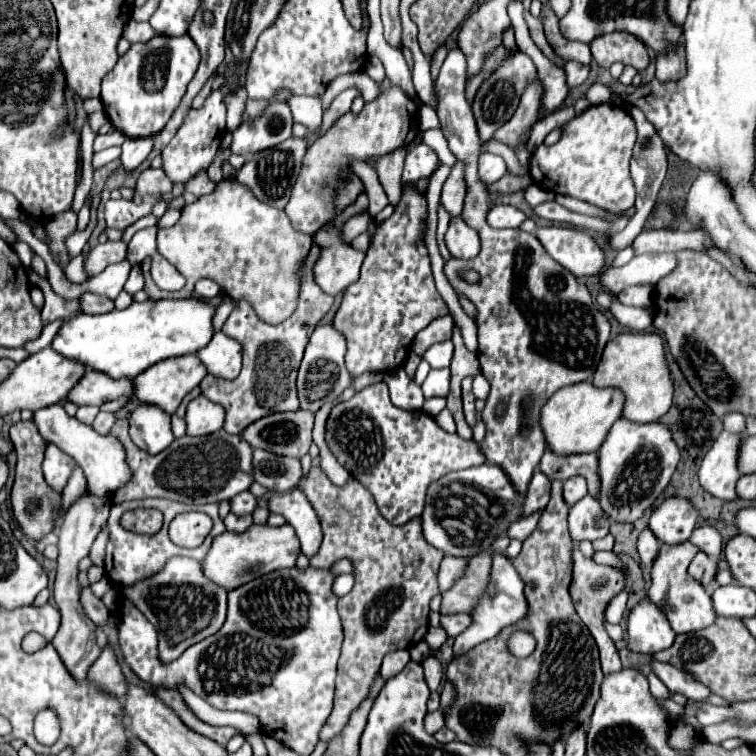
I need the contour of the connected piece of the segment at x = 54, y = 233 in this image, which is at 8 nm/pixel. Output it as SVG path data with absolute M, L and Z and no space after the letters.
M62 212L52 216L50 220L44 222L48 238L50 238L50 250L56 252L62 262L68 262L68 254L66 254L66 246L64 246L64 238L70 236L76 230L76 212Z

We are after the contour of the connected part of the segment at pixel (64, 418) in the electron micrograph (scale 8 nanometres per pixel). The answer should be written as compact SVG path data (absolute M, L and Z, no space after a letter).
M60 404L34 412L34 424L38 426L38 430L46 442L56 444L60 450L70 454L78 462L78 466L82 466L86 480L88 480L88 488L94 494L110 498L122 486L122 482L128 482L128 478L132 478L122 442L116 436L104 438L98 432L94 432L92 426L86 426L86 424L78 422L76 418L70 418Z

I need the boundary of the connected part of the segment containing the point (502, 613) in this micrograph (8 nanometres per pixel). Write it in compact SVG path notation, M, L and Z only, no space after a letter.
M494 552L492 554L492 586L488 586L488 594L480 598L480 606L470 614L472 624L460 636L456 636L454 654L464 654L472 646L494 638L504 626L516 624L520 618L524 618L526 612L528 612L528 604L522 594L520 574L516 572L516 568L512 566L512 560L504 552Z

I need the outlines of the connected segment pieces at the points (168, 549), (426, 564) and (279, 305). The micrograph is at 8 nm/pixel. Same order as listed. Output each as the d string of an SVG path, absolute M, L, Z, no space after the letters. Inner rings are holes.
M152 498L152 500L132 500L132 502L120 502L120 504L112 504L110 508L110 518L108 518L108 528L110 528L110 540L108 540L108 548L106 548L106 574L112 582L116 584L132 584L136 582L138 578L144 578L152 572L160 568L164 568L166 564L166 558L172 558L172 556L190 556L190 558L204 558L210 544L212 544L212 536L218 536L220 532L224 532L224 526L216 526L214 522L214 528L210 532L210 536L206 538L206 542L198 548L180 548L176 546L170 538L168 538L168 524L172 522L174 516L182 514L182 512L190 512L190 510L200 510L204 512L204 506L188 506L188 504L178 504L178 502L172 502L172 500L162 500L162 498ZM132 508L156 508L164 514L164 526L158 534L154 536L142 536L142 534L134 534L134 532L128 532L120 526L120 516L126 512L126 510L132 510Z
M318 464L310 468L310 472L298 482L298 488L304 492L312 508L316 510L316 516L322 526L322 544L318 552L310 558L310 564L314 568L329 568L343 558L350 558L354 562L354 578L356 584L352 592L342 596L338 600L340 616L344 624L344 644L342 644L342 656L338 662L338 678L336 678L336 698L330 718L326 720L324 728L320 730L320 740L332 740L340 730L346 726L348 716L352 710L358 708L358 704L368 696L368 688L372 686L376 674L380 672L380 664L384 654L396 648L412 648L418 644L426 630L428 630L428 612L430 612L430 600L440 594L436 572L440 566L440 560L444 554L436 550L434 546L428 546L428 542L422 536L420 518L414 518L402 526L392 526L388 520L382 518L378 512L378 506L372 498L372 494L354 478L350 476L344 486L336 486L330 482L330 478L322 472Z
M224 180L218 184L216 192L202 196L198 202L184 206L180 220L170 228L158 228L158 254L162 254L172 266L176 266L186 278L186 286L180 292L164 292L160 290L150 276L150 256L142 262L142 272L146 278L146 292L152 300L160 298L188 298L194 292L194 284L202 278L214 280L222 294L232 300L246 300L252 304L256 314L268 322L278 324L288 318L298 306L300 294L300 268L312 248L312 236L296 232L290 224L290 218L284 210L276 210L264 202L260 202L246 186L236 180Z

